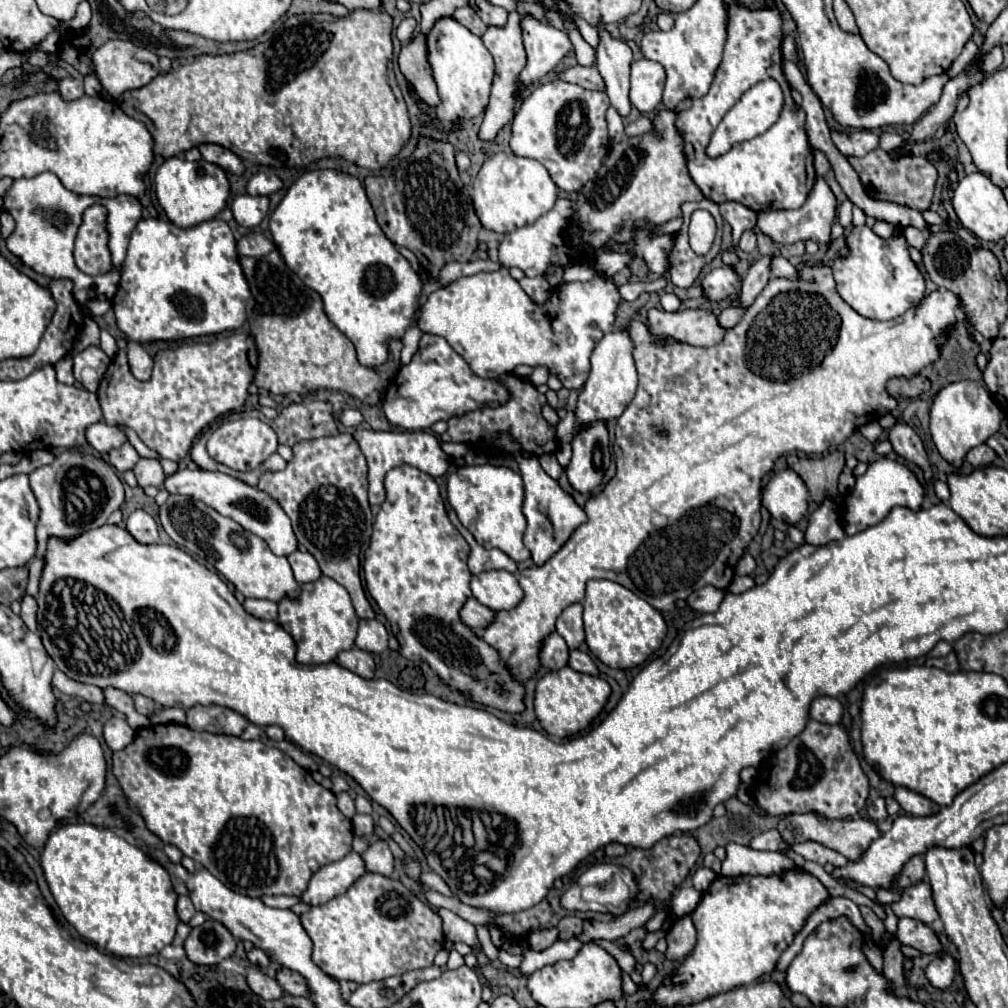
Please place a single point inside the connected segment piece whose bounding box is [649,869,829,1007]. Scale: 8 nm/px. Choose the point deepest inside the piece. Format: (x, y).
(743, 924)

